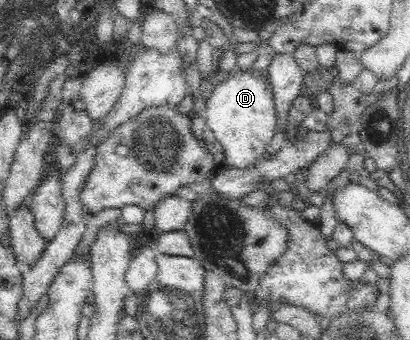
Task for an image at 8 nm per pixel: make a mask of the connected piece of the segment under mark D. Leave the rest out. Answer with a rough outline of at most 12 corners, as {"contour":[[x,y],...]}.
{"contour":[[233,72],[206,101],[223,166],[255,168],[276,130],[261,74]]}

